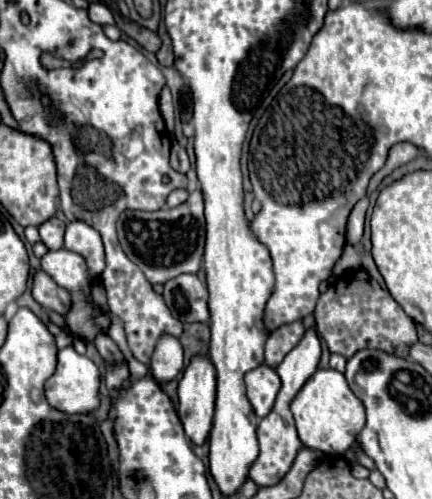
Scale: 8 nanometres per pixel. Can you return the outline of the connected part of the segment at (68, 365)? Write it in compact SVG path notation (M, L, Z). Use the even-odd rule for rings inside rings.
M73 346L61 348L57 356L57 370L55 374L45 382L45 396L47 402L67 414L87 414L93 412L99 406L99 370L97 366L87 358L73 350Z

